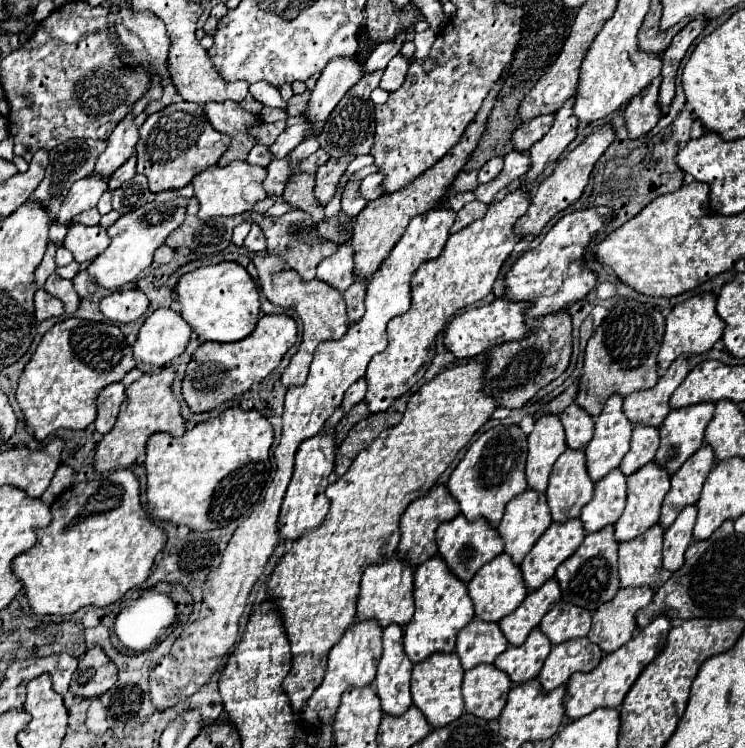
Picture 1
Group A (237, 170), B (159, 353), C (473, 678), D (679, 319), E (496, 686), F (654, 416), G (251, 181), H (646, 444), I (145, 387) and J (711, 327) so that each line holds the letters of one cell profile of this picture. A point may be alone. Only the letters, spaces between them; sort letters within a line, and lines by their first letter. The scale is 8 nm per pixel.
A G
B
C E
D J
F
H
I

